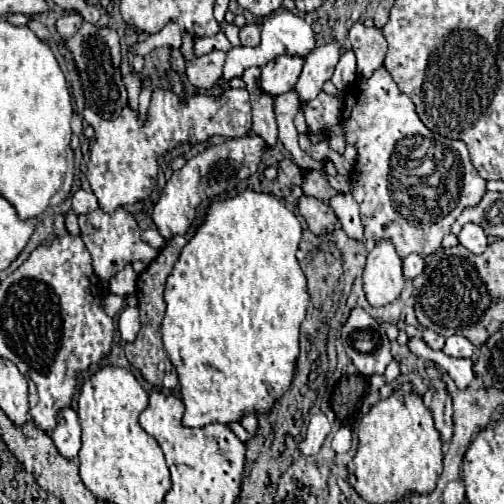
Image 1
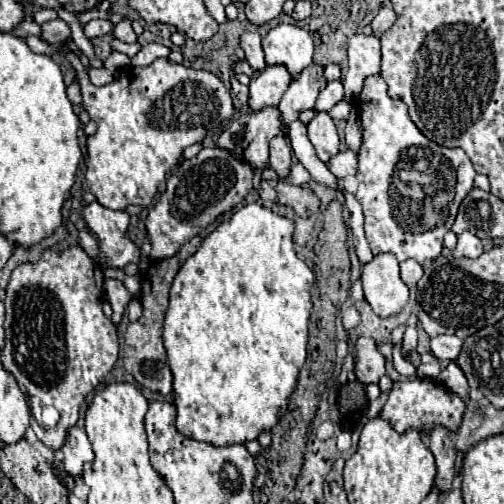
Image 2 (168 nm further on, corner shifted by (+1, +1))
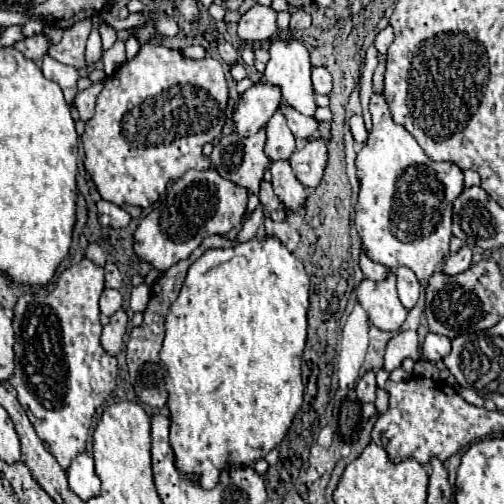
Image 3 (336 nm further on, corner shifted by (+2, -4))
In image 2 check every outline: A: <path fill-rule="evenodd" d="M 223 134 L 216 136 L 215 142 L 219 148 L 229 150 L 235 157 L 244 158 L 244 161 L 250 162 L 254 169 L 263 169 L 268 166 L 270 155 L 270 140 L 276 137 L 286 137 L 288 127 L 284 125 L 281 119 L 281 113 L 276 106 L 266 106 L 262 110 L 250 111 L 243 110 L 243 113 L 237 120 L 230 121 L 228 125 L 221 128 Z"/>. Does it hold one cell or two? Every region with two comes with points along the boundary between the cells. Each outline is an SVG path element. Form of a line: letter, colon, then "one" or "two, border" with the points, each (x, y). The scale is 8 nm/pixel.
A: one

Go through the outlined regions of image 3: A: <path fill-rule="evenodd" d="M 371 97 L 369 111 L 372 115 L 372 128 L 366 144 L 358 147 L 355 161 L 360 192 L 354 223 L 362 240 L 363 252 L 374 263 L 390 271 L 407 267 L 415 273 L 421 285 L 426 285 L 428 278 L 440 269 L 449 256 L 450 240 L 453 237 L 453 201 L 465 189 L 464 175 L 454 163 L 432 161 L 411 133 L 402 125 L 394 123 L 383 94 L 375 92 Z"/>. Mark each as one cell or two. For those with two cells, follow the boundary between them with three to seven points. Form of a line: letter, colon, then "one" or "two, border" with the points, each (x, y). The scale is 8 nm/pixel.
A: one

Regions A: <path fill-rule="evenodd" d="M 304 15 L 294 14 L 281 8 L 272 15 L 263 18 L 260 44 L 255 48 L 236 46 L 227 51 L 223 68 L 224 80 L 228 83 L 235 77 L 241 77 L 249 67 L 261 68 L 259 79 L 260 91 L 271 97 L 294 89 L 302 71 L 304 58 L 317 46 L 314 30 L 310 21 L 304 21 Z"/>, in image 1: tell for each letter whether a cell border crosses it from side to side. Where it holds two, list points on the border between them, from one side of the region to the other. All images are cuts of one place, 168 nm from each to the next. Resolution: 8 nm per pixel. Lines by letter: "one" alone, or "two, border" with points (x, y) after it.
A: two, border (303, 58), (281, 54), (268, 61), (261, 68)

